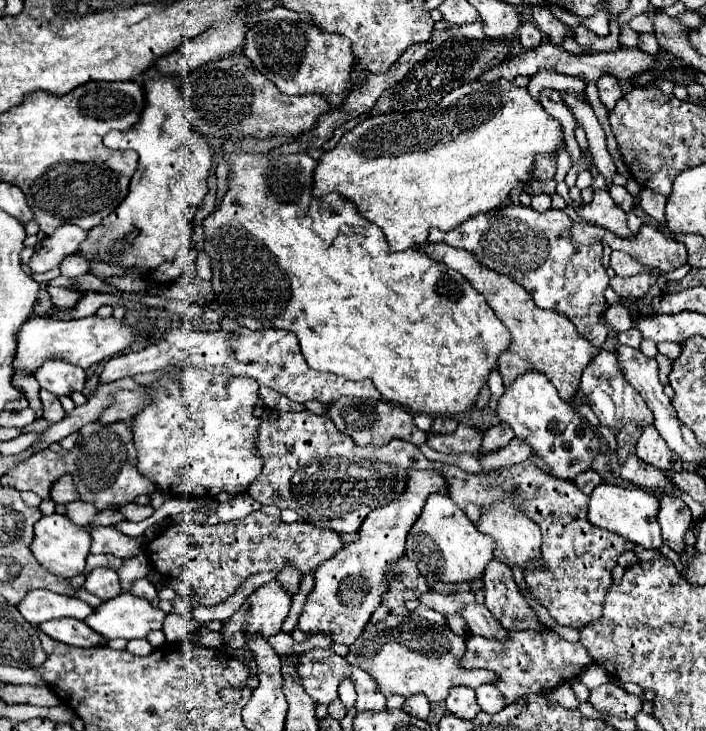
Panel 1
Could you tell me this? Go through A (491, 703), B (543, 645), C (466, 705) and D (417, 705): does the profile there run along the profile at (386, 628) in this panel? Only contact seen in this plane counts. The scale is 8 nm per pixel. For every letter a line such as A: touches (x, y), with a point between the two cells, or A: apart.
A: touches (484, 684)
B: touches (476, 669)
C: touches (458, 686)
D: touches (420, 693)

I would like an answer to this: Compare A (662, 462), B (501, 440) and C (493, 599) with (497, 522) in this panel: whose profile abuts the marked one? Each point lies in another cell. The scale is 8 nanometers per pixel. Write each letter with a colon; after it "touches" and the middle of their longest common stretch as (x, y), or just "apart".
A: apart
B: apart
C: touches (502, 563)

